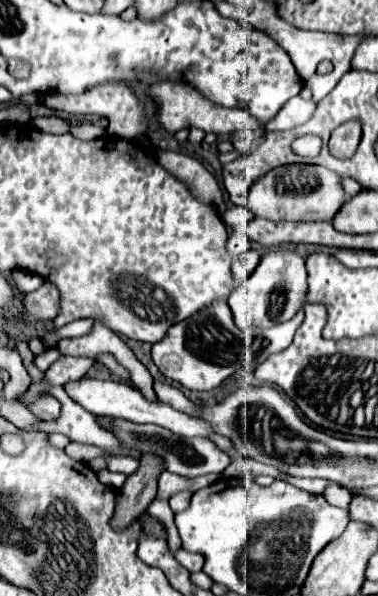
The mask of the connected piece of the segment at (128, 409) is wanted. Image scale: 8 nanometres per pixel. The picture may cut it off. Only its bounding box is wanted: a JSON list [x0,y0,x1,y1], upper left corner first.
[65,378,213,438]

